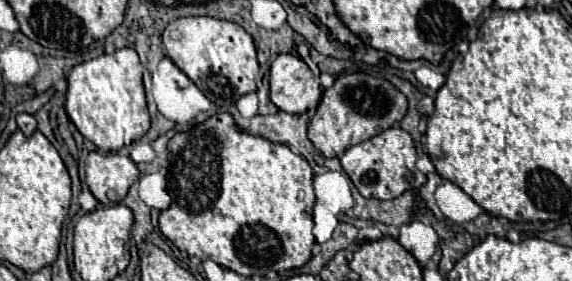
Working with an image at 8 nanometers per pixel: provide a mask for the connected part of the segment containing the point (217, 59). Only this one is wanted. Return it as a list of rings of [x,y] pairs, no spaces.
[[[178,18],[162,34],[166,54],[172,62],[218,106],[234,104],[240,96],[256,90],[258,60],[252,36],[234,22],[216,18]]]

